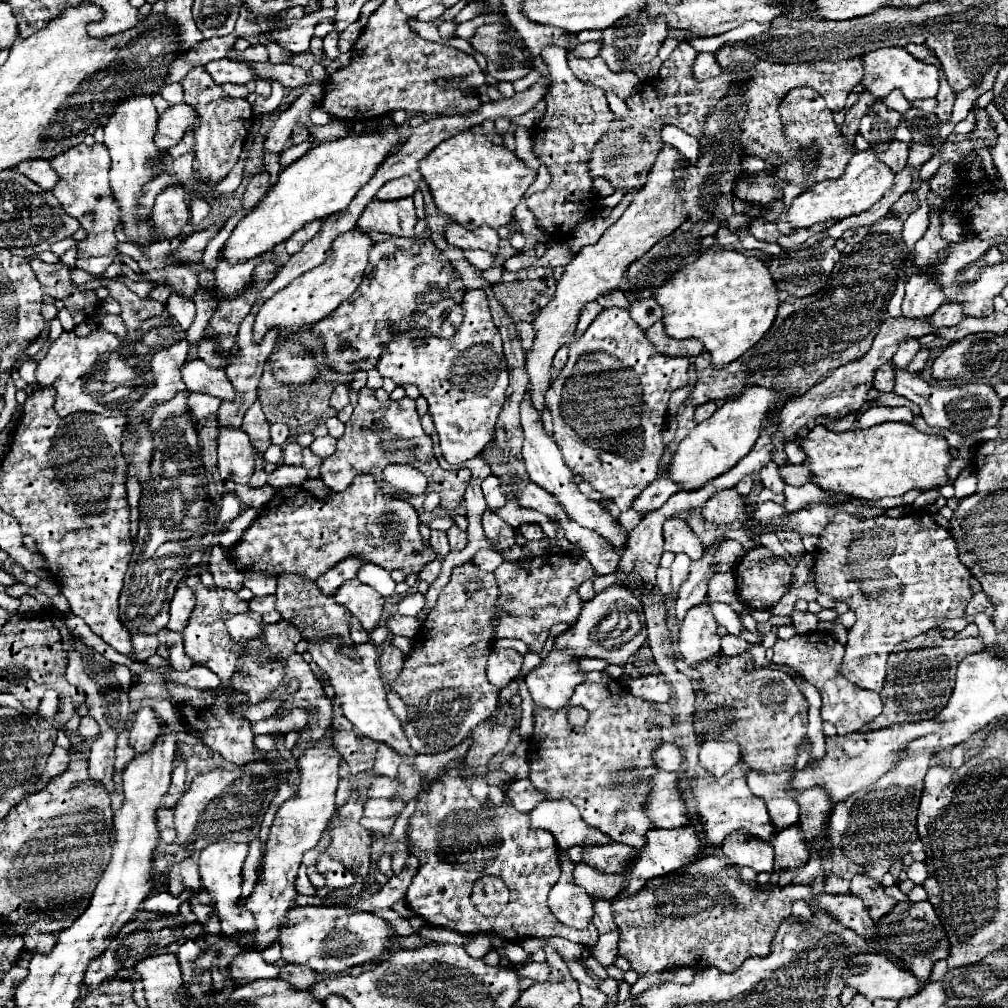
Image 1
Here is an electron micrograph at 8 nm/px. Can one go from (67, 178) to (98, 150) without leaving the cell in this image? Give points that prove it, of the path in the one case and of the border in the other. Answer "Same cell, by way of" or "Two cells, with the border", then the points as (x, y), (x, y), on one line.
Same cell, by way of (70, 174)

